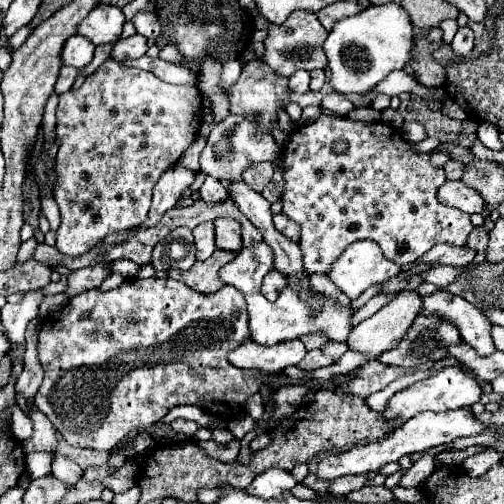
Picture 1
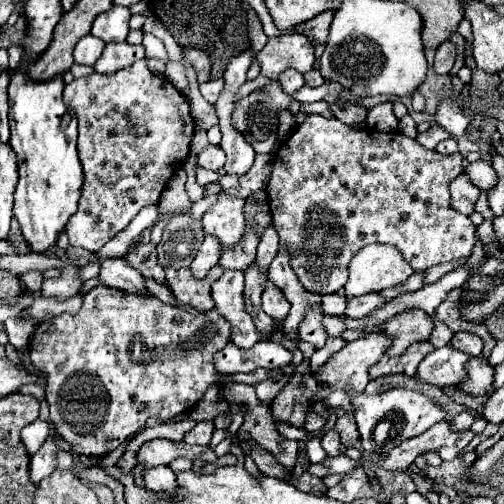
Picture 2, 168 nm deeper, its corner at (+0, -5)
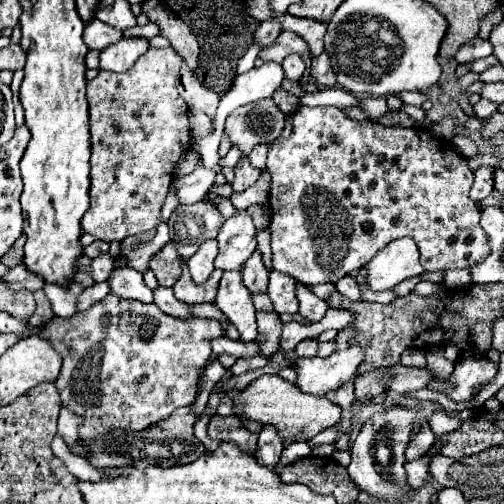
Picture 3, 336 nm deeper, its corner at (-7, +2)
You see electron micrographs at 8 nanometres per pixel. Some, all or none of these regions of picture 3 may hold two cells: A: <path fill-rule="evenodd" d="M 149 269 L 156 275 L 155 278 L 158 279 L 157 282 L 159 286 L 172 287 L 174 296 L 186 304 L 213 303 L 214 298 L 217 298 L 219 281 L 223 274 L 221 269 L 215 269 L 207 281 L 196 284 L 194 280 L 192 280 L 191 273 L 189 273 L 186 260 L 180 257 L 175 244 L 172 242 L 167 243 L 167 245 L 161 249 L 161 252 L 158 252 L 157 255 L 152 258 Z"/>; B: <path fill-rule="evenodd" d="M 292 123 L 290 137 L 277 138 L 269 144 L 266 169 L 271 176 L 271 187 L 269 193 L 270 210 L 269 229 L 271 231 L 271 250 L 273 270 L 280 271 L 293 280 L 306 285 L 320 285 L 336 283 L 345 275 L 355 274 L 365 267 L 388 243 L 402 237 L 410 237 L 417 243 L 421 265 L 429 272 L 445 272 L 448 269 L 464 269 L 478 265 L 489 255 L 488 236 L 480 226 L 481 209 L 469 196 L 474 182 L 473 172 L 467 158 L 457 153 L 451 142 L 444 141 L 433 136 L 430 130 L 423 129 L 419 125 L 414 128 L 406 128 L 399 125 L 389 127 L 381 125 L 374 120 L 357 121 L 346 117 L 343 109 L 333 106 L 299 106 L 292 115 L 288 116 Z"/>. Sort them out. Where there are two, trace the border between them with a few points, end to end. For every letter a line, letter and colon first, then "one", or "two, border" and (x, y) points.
A: two, border (185, 264), (182, 266), (179, 276), (173, 282), (173, 286)
B: one

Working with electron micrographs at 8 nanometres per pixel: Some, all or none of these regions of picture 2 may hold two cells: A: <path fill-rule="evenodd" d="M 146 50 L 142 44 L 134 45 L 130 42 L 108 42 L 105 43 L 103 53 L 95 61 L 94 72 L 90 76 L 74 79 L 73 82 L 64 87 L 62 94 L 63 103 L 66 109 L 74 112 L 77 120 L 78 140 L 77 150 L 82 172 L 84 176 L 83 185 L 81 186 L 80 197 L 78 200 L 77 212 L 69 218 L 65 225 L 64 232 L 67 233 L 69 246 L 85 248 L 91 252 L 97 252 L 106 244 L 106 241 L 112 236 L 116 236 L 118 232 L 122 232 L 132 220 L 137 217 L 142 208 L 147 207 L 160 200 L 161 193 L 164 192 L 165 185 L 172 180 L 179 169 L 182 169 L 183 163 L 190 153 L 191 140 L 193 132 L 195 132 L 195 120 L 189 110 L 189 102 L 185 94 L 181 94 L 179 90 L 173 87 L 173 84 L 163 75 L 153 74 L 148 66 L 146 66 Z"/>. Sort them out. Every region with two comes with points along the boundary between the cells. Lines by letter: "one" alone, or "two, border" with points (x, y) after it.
A: two, border (144, 59), (137, 60), (110, 73), (94, 72)

